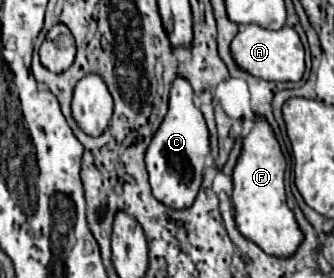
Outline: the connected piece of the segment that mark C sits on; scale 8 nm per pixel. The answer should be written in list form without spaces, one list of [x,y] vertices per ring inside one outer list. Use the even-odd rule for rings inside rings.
[[[179,77],[171,87],[169,111],[159,129],[155,131],[155,137],[151,139],[145,153],[145,169],[149,175],[153,197],[169,209],[189,209],[201,189],[205,157],[209,155],[209,151],[209,131],[201,111],[193,105],[193,89],[185,79]]]

